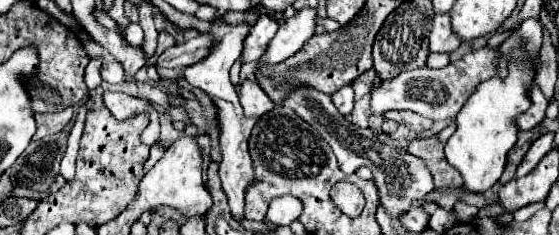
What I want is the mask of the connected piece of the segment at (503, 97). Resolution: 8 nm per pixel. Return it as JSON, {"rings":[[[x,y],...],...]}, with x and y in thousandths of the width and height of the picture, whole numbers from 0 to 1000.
{"rings":[[[943,77],[928,102],[925,128],[914,136],[914,153],[893,196],[893,221],[900,247],[907,247],[907,323],[882,323],[868,349],[860,349],[853,366],[853,383],[839,409],[835,443],[825,460],[825,477],[814,502],[818,553],[814,570],[800,596],[796,613],[796,672],[807,706],[814,706],[825,740],[828,740],[828,783],[843,809],[843,817],[868,817],[875,809],[882,783],[889,783],[889,766],[896,757],[900,723],[903,723],[903,689],[907,689],[907,655],[914,647],[914,630],[925,613],[925,570],[928,570],[928,536],[921,528],[925,494],[932,494],[936,477],[943,477],[950,460],[950,409],[946,409],[946,374],[957,349],[957,289],[961,289],[961,255],[964,255],[964,221],[971,204],[971,102],[957,77]]]}

